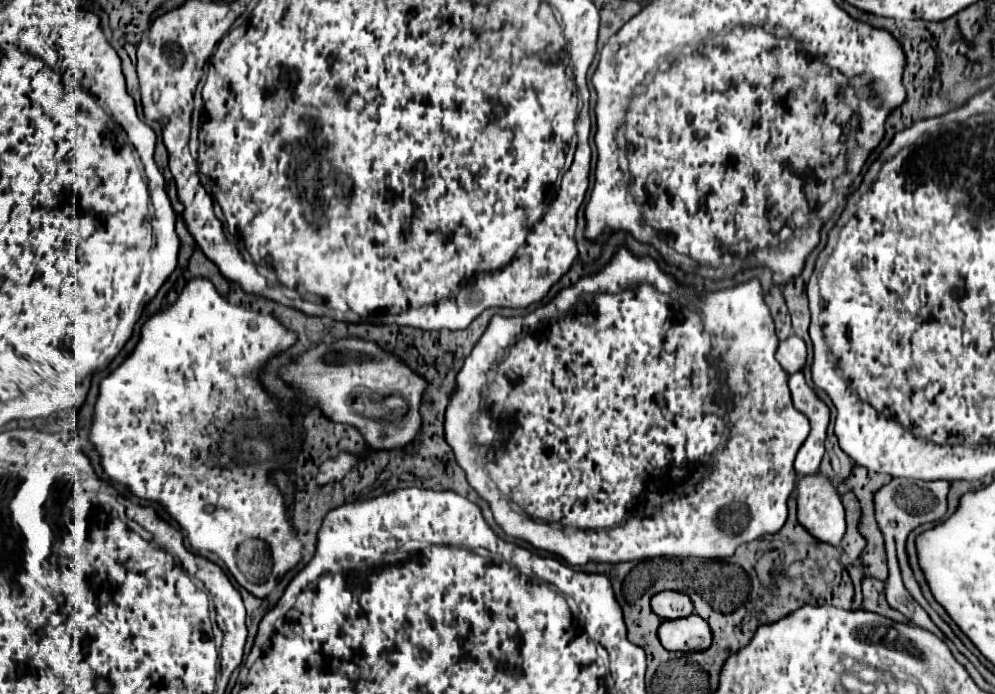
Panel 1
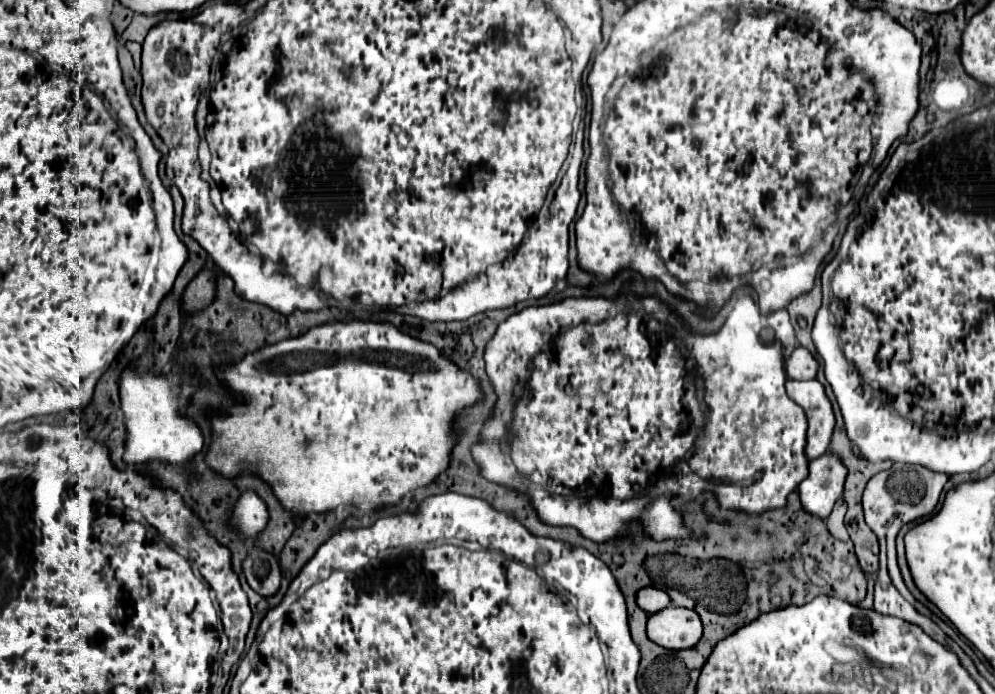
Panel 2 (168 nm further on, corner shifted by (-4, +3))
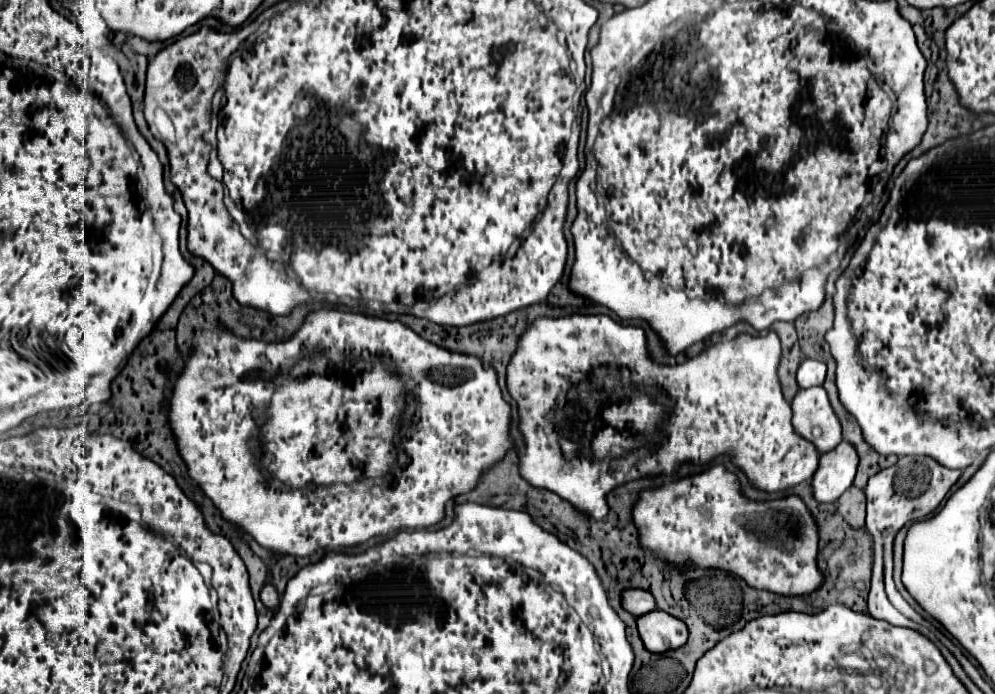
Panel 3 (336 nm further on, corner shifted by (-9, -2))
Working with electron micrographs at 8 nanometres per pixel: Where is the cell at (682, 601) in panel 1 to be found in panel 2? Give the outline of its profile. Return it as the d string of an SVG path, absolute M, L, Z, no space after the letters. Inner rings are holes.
M646 587L646 589L640 589L638 591L638 605L646 611L646 613L658 613L666 607L672 605L670 601L670 595L662 589L656 589L656 587Z

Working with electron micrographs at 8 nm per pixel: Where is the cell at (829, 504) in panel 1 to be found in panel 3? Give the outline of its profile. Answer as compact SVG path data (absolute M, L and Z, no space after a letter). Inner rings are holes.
M841 442L831 452L821 454L819 468L813 474L813 492L819 502L837 502L839 496L853 484L855 470L859 464L859 456L855 446L849 442Z

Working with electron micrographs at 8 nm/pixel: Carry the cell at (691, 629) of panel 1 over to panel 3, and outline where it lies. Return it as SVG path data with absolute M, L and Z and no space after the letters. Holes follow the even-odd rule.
M653 610L637 618L639 636L649 652L667 652L687 642L687 626L675 616Z

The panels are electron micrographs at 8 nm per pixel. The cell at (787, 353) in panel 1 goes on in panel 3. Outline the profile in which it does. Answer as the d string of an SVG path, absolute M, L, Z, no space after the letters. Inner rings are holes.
M803 360L799 370L797 370L797 382L799 388L811 388L811 386L821 386L825 380L825 364L819 360Z

